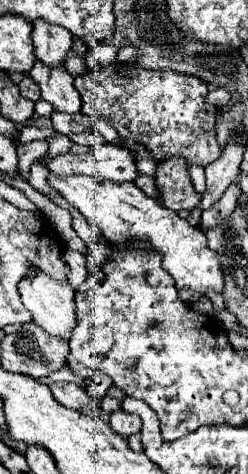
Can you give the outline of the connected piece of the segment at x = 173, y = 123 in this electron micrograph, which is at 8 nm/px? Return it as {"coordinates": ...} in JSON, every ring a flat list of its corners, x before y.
{"coordinates":[[114,64,96,72,86,72,74,80,82,98,82,112,92,120,108,120,124,138,142,144,156,162,180,156,188,168,206,168,220,156,214,120,216,106,206,104,208,84,194,76,170,70,146,70,130,64]]}

